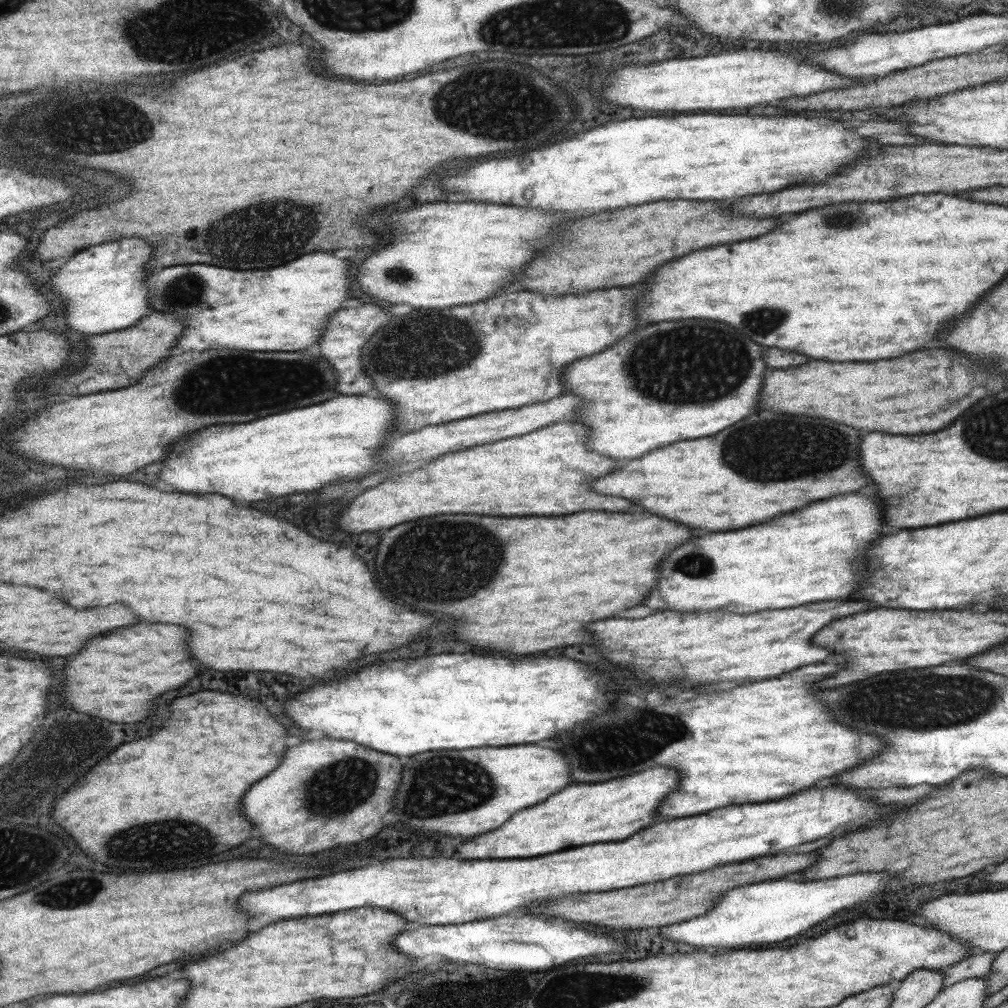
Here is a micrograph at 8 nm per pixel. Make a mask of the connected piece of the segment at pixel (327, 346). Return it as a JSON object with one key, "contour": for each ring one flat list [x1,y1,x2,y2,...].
{"contour":[[352,304,339,308,334,316,327,320,323,334,319,340,312,345,310,351,317,352,317,355,325,357,331,365,331,369,337,373,337,384,335,389,339,395,363,395,372,393,373,385,371,379,365,375,361,364,361,348,363,344,389,320,389,314,373,304]]}

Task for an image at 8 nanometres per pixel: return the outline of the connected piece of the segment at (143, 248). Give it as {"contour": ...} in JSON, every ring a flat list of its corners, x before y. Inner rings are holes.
{"contour":[[125,238,111,244,101,244,95,248,89,248,81,254,77,254,69,264,60,266,61,270,55,270,50,279,51,294,58,294,65,303,64,323,68,330,75,330,85,334,107,334,115,330,123,330,133,326,137,320,145,317,149,312,147,305,147,287,145,282,148,274,145,265,151,258,151,246,137,238]]}

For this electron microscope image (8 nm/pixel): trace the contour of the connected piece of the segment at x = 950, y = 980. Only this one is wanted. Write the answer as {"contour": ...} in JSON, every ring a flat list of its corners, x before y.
{"contour":[[974,953,955,962,942,971,943,987,951,986,965,978,984,978,991,968,995,953]]}

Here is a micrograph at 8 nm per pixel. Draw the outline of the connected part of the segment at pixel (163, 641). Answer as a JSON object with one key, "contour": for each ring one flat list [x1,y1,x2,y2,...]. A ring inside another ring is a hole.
{"contour":[[139,622,133,626,127,626,119,632,107,634,99,640,91,640,87,648,81,654,75,654,69,658,65,668,65,698,67,702,77,710,91,716,99,716,111,722,139,722,141,718,147,718,153,712,151,704,155,696,177,690,185,686,187,680,191,680,195,672,195,660,187,654,187,638,189,632,175,624,147,624]]}

